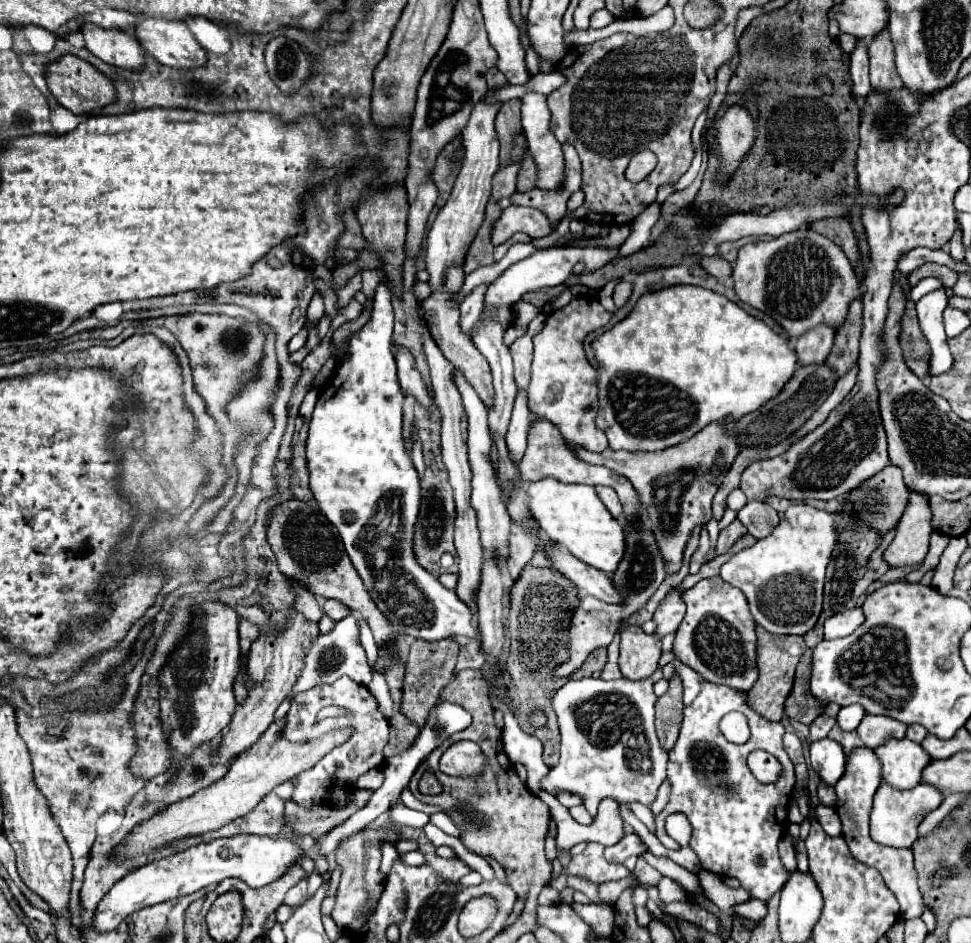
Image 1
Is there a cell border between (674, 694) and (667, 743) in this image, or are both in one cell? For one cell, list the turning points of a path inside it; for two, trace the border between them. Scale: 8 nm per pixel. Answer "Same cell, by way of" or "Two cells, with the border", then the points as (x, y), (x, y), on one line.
Same cell, by way of (668, 742)

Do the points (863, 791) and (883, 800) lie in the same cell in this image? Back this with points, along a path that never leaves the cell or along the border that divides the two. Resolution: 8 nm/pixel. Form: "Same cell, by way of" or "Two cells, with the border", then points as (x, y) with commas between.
Two cells, with the border (883, 782), (882, 786), (876, 791), (876, 794), (874, 795), (873, 809), (869, 818), (870, 837), (880, 845), (895, 848), (910, 848)

